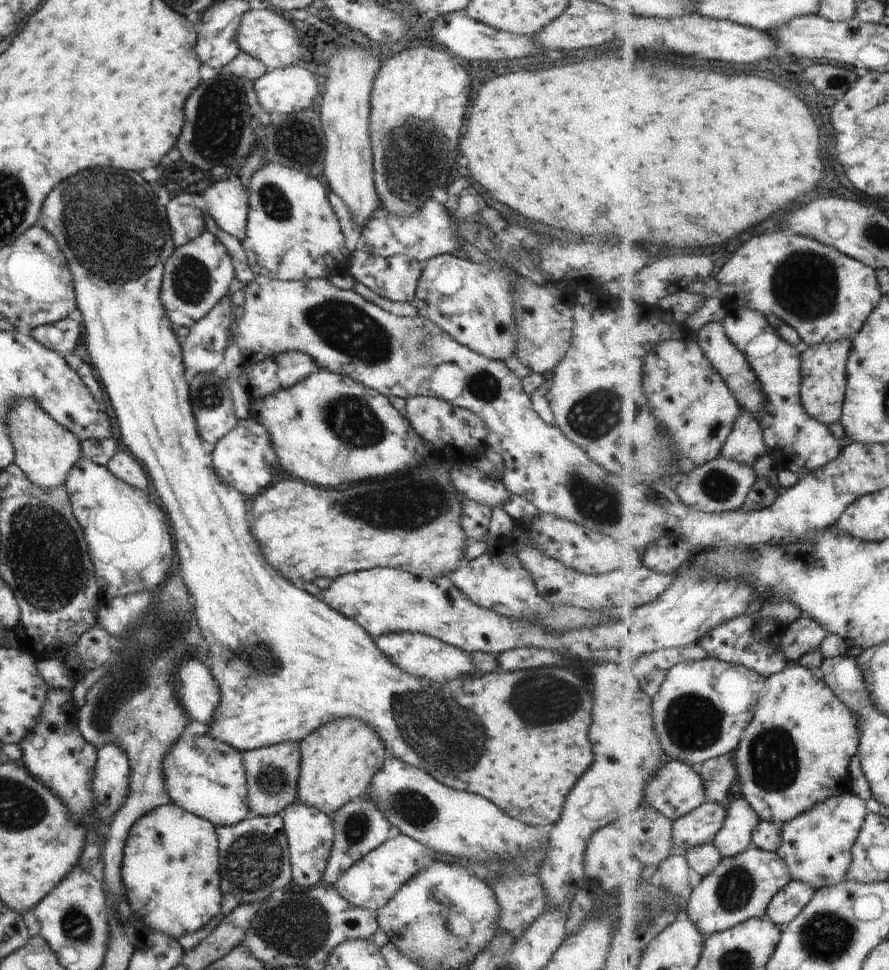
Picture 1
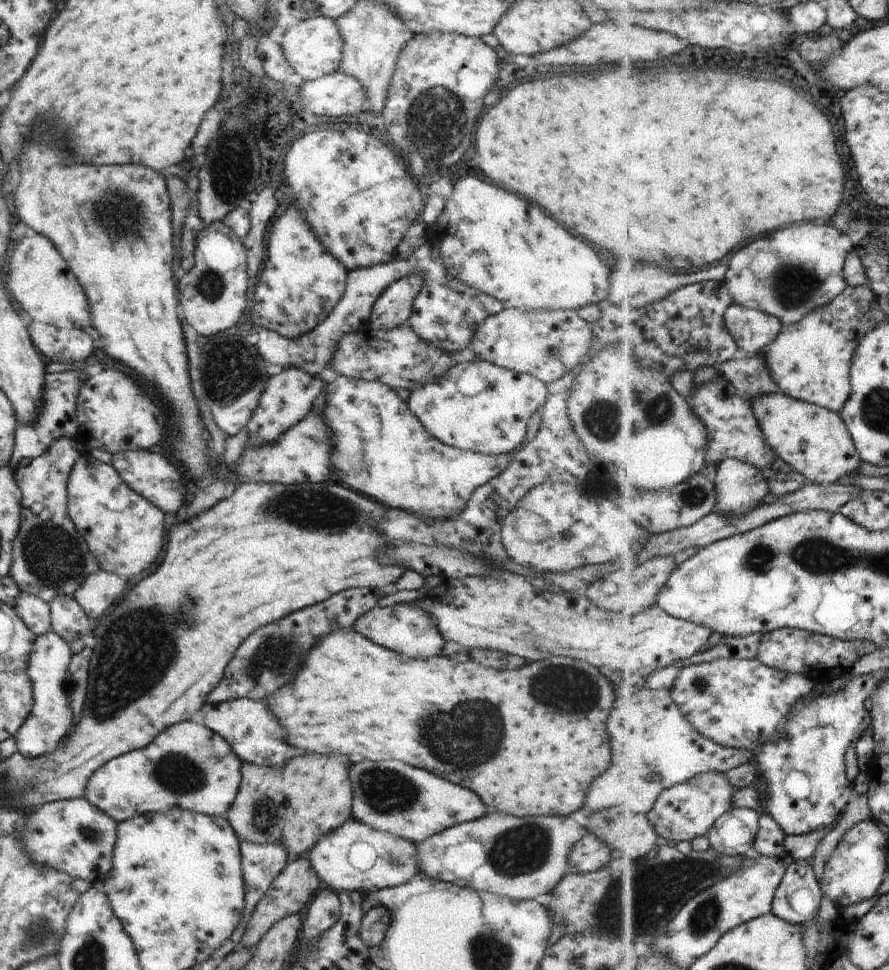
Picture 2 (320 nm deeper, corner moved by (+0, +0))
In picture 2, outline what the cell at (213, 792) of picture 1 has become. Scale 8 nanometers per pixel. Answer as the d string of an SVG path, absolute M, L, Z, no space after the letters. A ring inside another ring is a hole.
M184 721L161 732L146 748L119 756L101 766L85 786L84 797L118 824L126 819L180 807L224 817L236 798L242 761L212 729Z

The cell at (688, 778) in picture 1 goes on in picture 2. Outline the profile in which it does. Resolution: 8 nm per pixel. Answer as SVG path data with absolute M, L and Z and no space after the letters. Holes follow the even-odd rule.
M721 772L701 774L691 781L669 788L659 798L656 806L647 814L654 824L662 841L677 843L681 840L696 840L705 837L712 827L735 806L735 794L738 792L730 779Z

